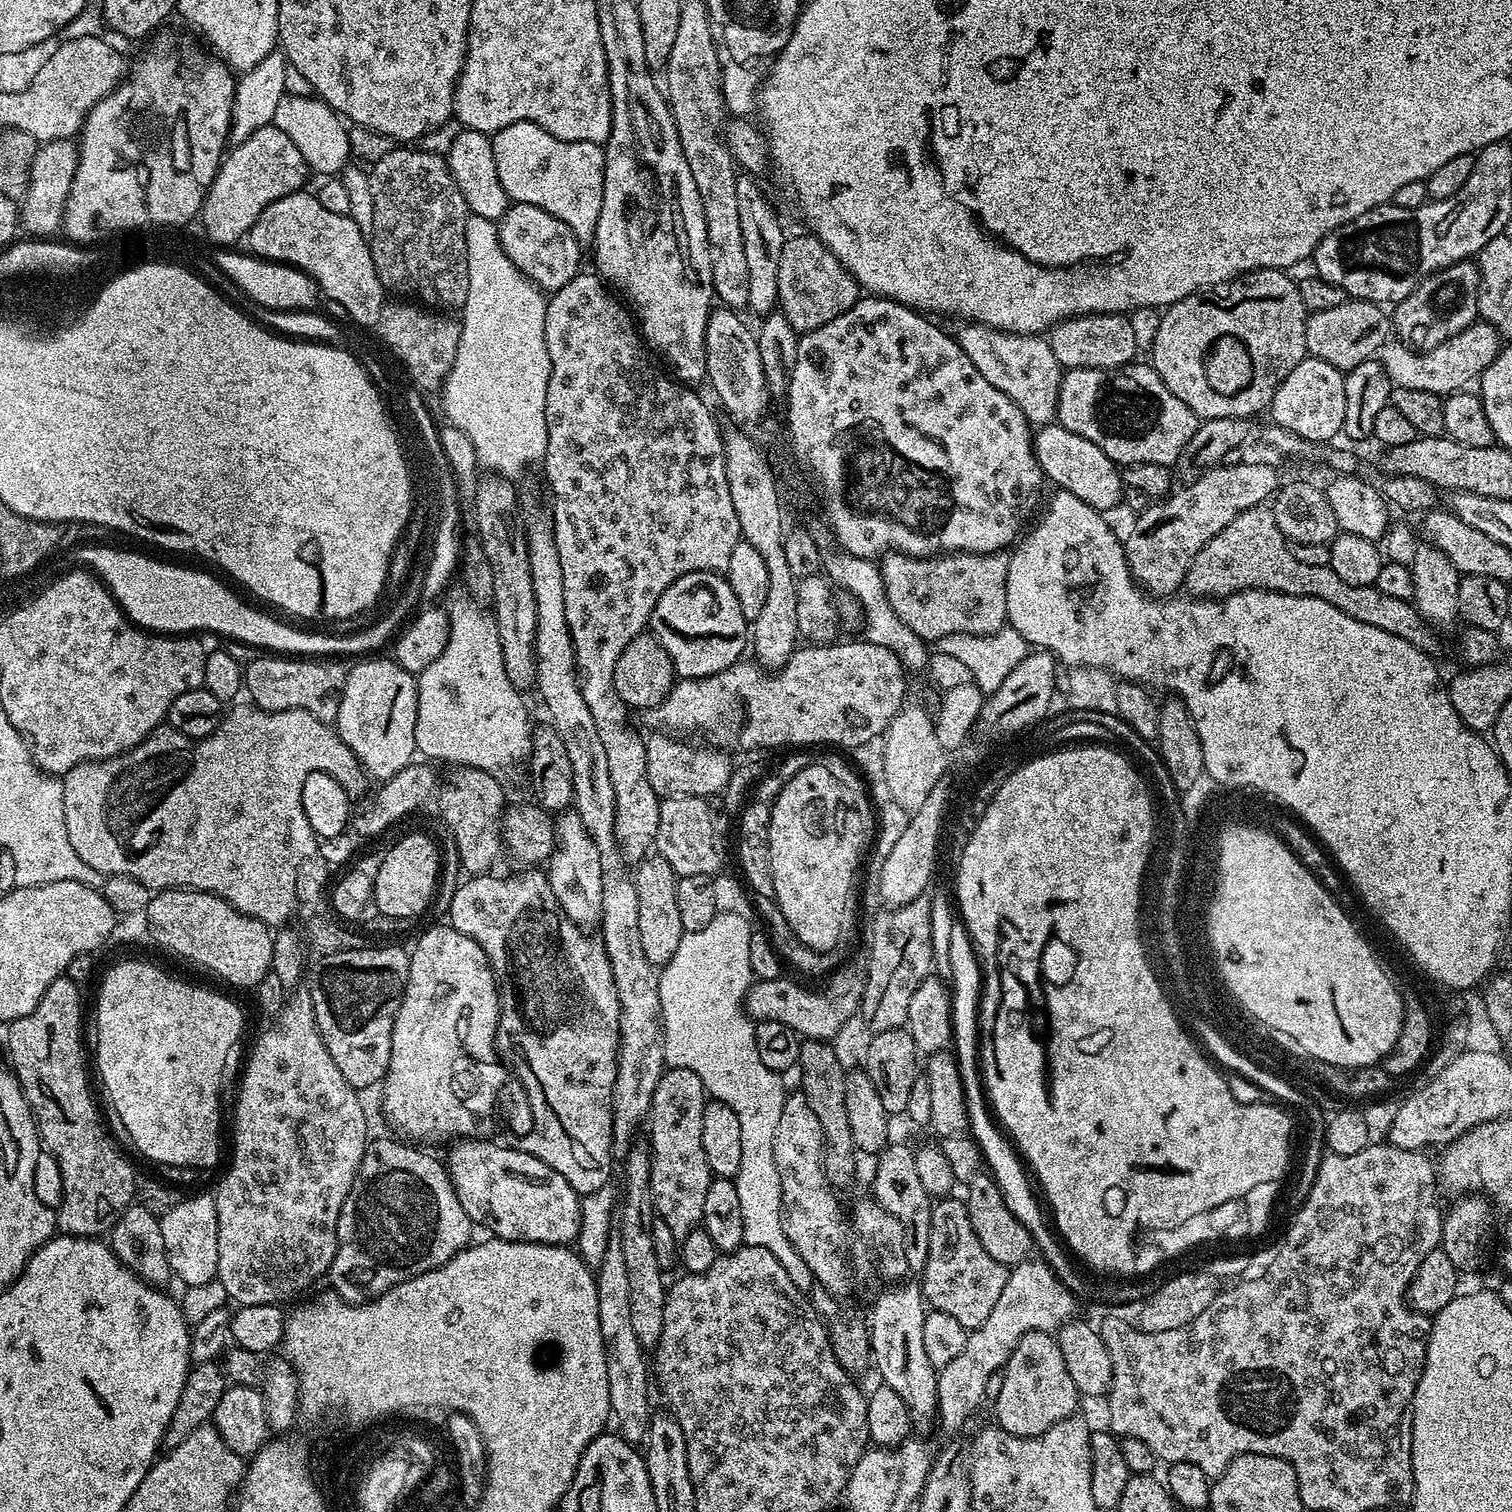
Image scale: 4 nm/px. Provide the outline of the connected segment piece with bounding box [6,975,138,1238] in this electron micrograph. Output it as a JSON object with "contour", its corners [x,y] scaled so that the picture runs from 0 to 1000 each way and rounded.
{"contour":[[[44,645],[38,646],[36,649],[33,649],[33,652],[30,652],[30,657],[28,657],[28,660],[25,663],[25,665],[22,665],[22,668],[20,668],[20,671],[17,671],[17,673],[12,673],[5,678],[5,683],[5,698],[7,706],[11,710],[13,720],[16,722],[17,729],[21,732],[21,738],[24,740],[24,746],[26,749],[27,757],[33,764],[37,767],[37,772],[40,774],[40,799],[38,798],[38,812],[43,817],[60,817],[62,819],[68,818],[69,816],[73,815],[74,812],[78,808],[78,806],[81,806],[81,803],[84,799],[87,798],[90,790],[90,784],[91,778],[87,776],[87,770],[77,760],[75,755],[71,752],[71,749],[69,747],[69,741],[66,739],[66,735],[63,733],[63,728],[61,726],[61,717],[58,715],[58,709],[56,707],[56,667],[53,665],[54,651],[50,651],[48,648],[45,647]]]}

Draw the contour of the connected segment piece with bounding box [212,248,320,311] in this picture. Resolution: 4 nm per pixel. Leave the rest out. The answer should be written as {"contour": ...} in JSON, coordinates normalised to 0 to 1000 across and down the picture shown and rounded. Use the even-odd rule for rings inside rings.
{"contour":[[[146,164],[140,169],[140,173],[150,181],[162,196],[176,202],[185,206],[204,206],[208,204],[212,192],[207,184],[197,177],[186,175],[183,173],[173,172],[165,167],[160,168],[152,164]]]}

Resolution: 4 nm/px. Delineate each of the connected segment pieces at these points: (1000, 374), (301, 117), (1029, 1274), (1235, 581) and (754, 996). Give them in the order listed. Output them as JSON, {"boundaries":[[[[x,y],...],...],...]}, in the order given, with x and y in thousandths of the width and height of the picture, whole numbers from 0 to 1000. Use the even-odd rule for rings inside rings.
{"boundaries":[[[[638,213],[634,216],[635,218],[632,218],[631,222],[636,231],[639,231],[639,237],[642,237],[644,242],[647,242],[647,245],[652,249],[652,253],[655,253],[659,258],[663,258],[663,261],[665,261],[665,263],[668,263],[668,266],[671,266],[673,271],[676,271],[681,280],[690,282],[698,278],[698,267],[702,244],[700,237],[697,237],[697,231],[694,231],[693,226],[690,222],[677,222],[673,220],[663,220],[645,213]]],[[[188,62],[187,67],[184,67],[184,73],[181,73],[180,81],[187,89],[192,91],[192,94],[197,97],[200,104],[208,107],[215,114],[215,117],[220,118],[228,113],[233,103],[232,95],[230,93],[231,85],[224,74],[222,74],[215,66],[207,62],[197,64]]],[[[679,832],[670,838],[665,845],[665,851],[663,851],[663,856],[660,858],[657,866],[655,866],[652,874],[642,879],[639,885],[639,890],[636,890],[636,896],[634,896],[634,898],[631,898],[625,905],[621,905],[619,911],[620,942],[624,944],[636,944],[645,935],[646,931],[649,927],[651,928],[652,913],[655,911],[655,909],[663,905],[668,896],[671,896],[671,890],[673,890],[676,884],[682,881],[698,882],[712,870],[712,862],[713,862],[712,858],[710,857],[708,853],[698,845],[697,840],[694,836],[691,836],[690,833]]],[[[833,333],[827,337],[821,337],[813,348],[806,351],[806,353],[790,366],[782,388],[788,396],[806,396],[827,389],[856,394],[871,394],[874,398],[880,398],[880,401],[885,401],[888,406],[903,411],[903,414],[911,414],[911,417],[917,417],[917,419],[922,419],[936,429],[949,432],[950,419],[948,413],[941,410],[933,397],[919,396],[919,393],[914,393],[914,390],[909,388],[893,388],[893,385],[888,385],[888,382],[878,374],[864,374],[864,372],[858,372],[858,369],[853,366],[853,359],[848,351],[845,351],[841,335]]],[[[558,636],[552,642],[547,646],[547,651],[544,655],[536,655],[521,646],[499,649],[495,655],[493,669],[498,675],[517,676],[532,687],[550,688],[553,687],[558,678],[568,670],[572,656],[573,640],[571,637],[562,637]]]]}

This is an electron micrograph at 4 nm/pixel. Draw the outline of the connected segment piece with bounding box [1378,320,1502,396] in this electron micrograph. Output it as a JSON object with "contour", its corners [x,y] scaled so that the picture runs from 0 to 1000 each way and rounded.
{"contour":[[[977,212],[970,218],[958,224],[946,231],[936,231],[925,225],[919,226],[913,230],[911,237],[923,256],[943,258],[952,262],[957,262],[969,257],[981,248],[985,239],[993,229],[993,223],[987,214]]]}

